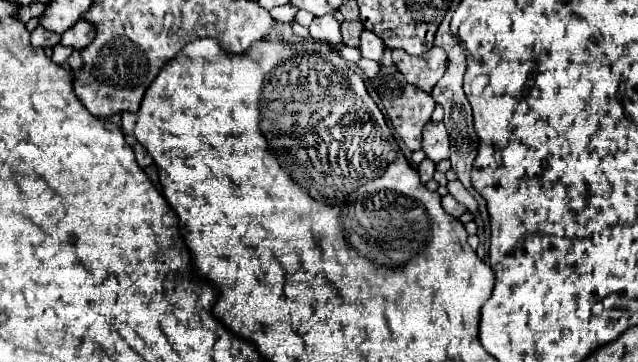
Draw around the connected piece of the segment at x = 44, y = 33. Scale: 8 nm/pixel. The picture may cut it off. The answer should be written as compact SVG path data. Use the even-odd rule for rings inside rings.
M36 26L34 32L30 34L30 42L32 42L32 46L40 46L40 48L56 46L56 44L60 42L60 34L56 34L56 32L48 32L46 28Z

